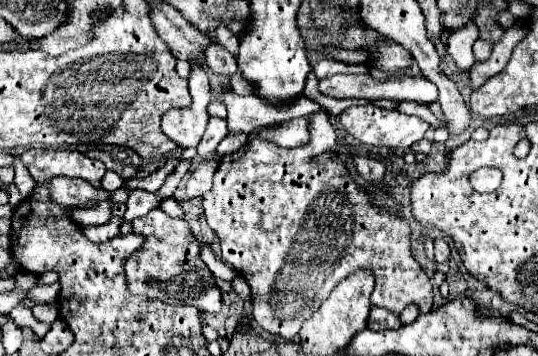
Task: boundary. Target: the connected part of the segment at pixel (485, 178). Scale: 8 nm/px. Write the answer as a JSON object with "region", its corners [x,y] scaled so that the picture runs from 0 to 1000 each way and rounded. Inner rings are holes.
{"region":[[[916,472],[916,478],[887,478],[875,494],[875,522],[890,539],[920,539],[931,517],[931,478]]]}

